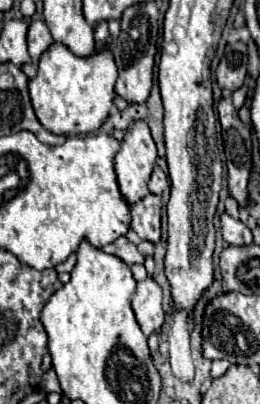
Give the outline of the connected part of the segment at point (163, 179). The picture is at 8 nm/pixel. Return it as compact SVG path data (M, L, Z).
M155 167L151 173L151 179L149 179L149 189L155 193L161 187L169 187L169 181L167 181L167 175L159 167Z

